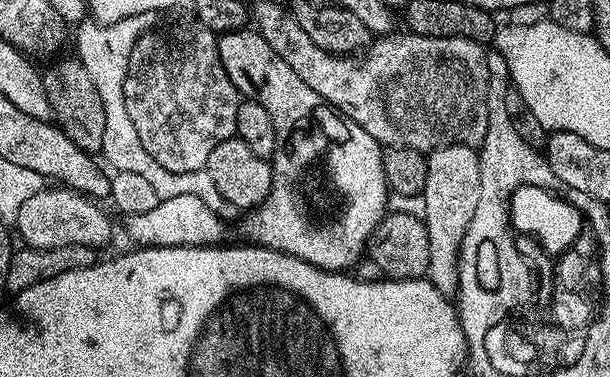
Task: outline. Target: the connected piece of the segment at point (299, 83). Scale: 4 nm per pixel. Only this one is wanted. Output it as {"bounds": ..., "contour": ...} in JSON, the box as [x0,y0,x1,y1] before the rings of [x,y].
{"bounds":[218,29,390,272],"contour":[[[252,29],[228,31],[219,36],[218,53],[230,81],[245,100],[255,101],[270,113],[276,130],[276,152],[271,157],[272,188],[268,198],[259,207],[247,212],[248,219],[239,220],[249,244],[268,247],[298,257],[324,271],[347,272],[365,254],[373,231],[385,222],[384,210],[388,207],[390,192],[384,172],[384,151],[362,125],[346,119],[330,106],[270,45]]]}

